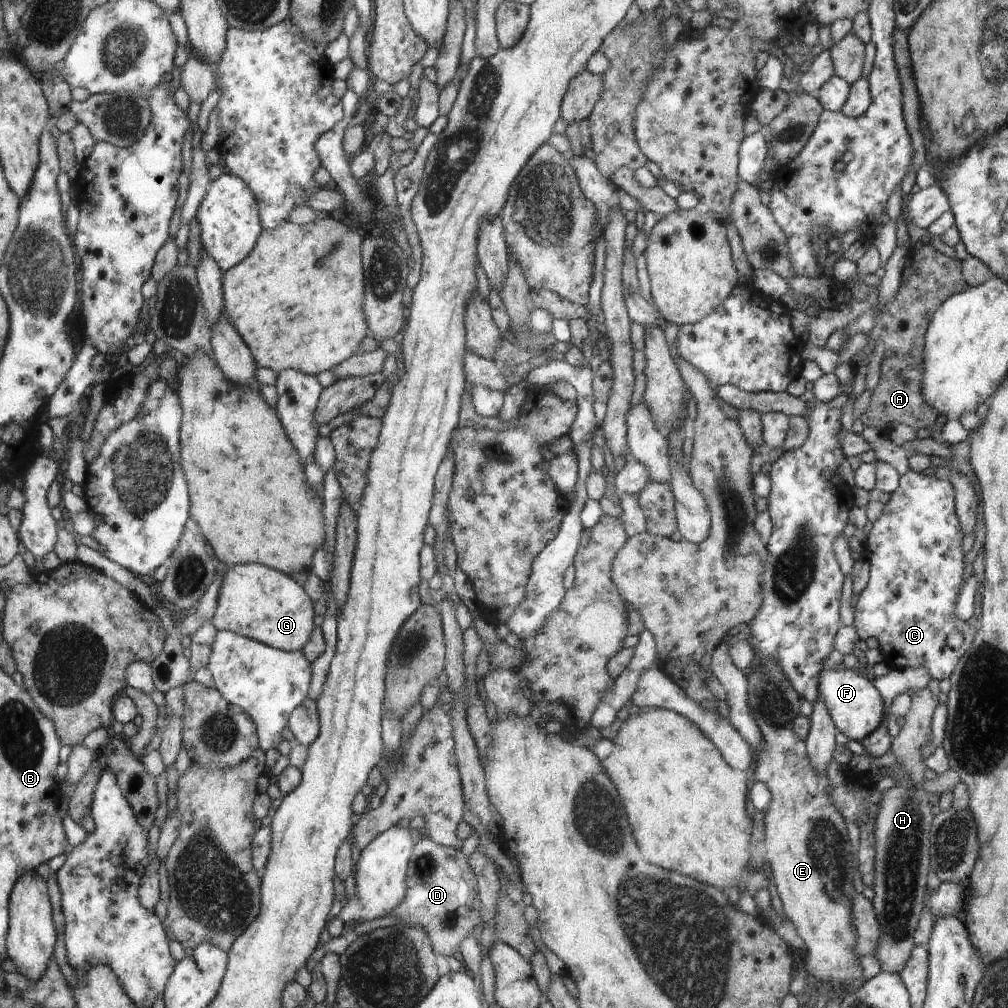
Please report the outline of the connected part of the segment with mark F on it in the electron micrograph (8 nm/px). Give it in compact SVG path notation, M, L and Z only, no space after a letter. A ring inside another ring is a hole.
M842 664L835 669L824 667L819 674L820 697L827 704L827 709L830 711L838 732L848 736L850 740L861 742L863 738L875 731L885 719L885 704L876 684L865 675L847 669Z

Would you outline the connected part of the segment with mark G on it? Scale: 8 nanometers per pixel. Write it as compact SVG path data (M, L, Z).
M258 563L234 565L225 570L216 610L211 621L218 631L232 631L275 649L292 652L302 650L315 630L312 600L306 596L302 585L298 586L291 575Z

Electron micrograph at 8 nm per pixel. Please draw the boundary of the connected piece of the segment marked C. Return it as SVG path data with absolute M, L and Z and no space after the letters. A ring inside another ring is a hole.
M908 471L899 478L899 487L884 505L882 514L873 522L866 539L865 557L870 564L870 578L866 588L854 599L854 623L860 639L874 635L878 640L883 662L894 672L926 667L931 678L950 678L961 656L970 648L977 630L970 622L956 616L956 603L963 587L964 553L961 529L955 511L955 490L949 478L936 480L927 472ZM953 630L960 630L964 642L958 650L946 645L946 638Z

